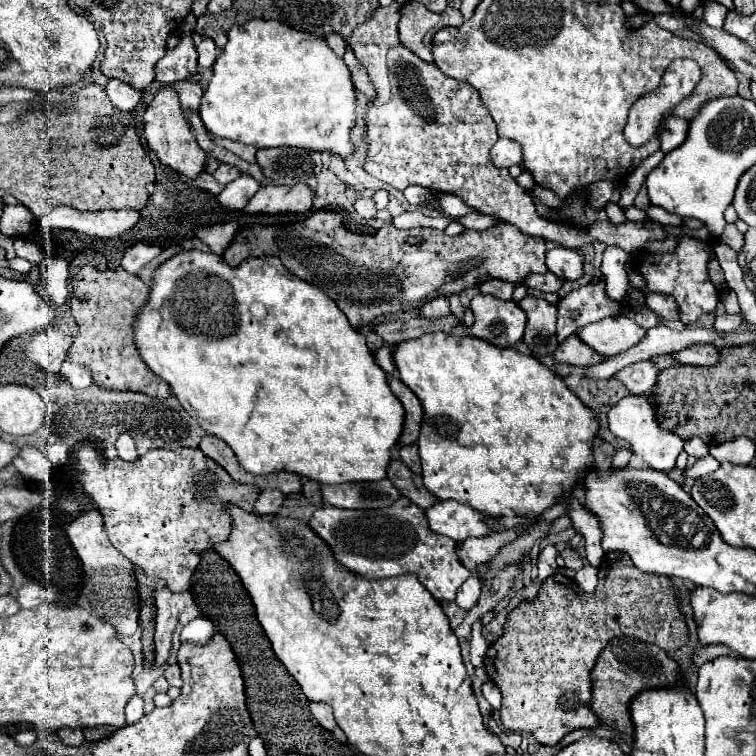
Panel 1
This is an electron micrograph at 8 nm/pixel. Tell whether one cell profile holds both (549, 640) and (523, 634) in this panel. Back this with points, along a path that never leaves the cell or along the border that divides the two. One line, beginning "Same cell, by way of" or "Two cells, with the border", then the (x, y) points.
Same cell, by way of (536, 638)

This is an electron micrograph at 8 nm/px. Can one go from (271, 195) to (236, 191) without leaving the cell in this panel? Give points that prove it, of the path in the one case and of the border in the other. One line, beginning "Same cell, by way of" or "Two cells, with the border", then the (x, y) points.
Two cells, with the border (244, 210), (247, 207), (249, 200), (257, 193), (257, 190), (259, 190), (263, 183)

